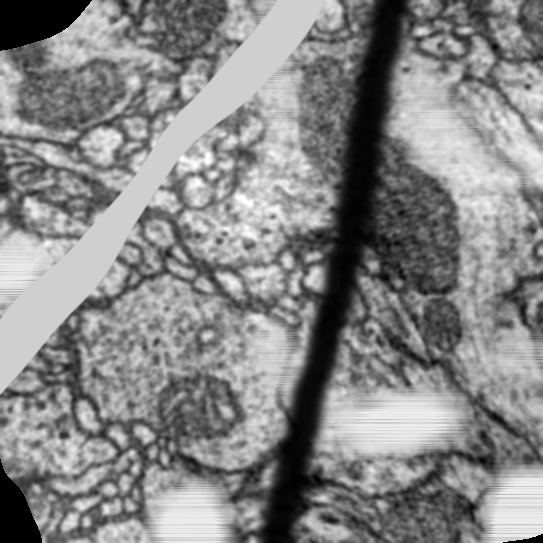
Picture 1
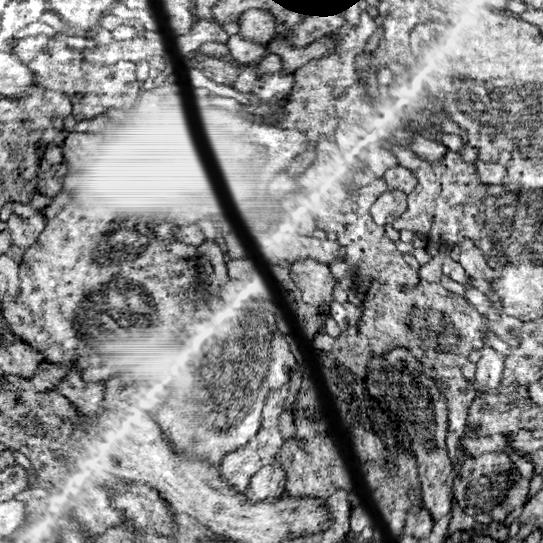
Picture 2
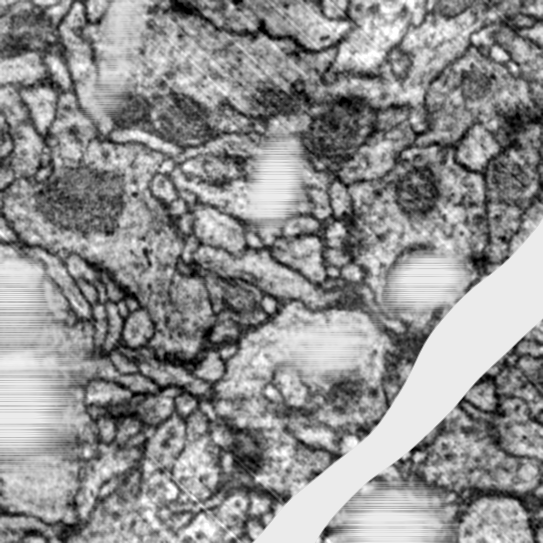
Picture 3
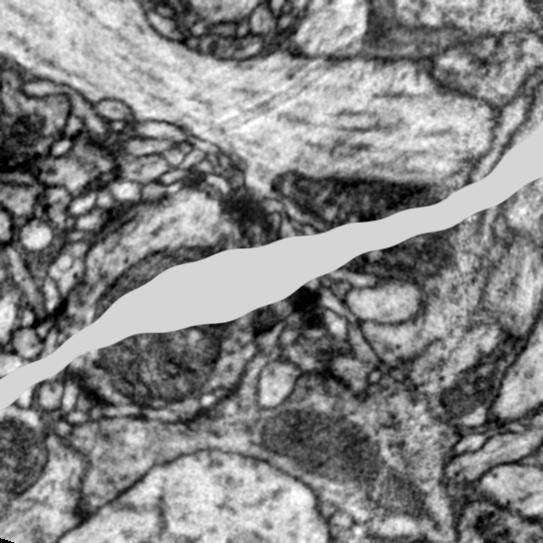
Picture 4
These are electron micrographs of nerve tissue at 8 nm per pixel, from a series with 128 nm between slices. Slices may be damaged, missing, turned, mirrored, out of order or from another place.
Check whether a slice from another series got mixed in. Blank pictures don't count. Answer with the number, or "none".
4

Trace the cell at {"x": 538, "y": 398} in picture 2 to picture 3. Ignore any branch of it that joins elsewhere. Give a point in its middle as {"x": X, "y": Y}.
{"x": 24, "y": 159}

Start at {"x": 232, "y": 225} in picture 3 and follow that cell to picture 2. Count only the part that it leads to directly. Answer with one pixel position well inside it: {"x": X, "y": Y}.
{"x": 314, "y": 278}

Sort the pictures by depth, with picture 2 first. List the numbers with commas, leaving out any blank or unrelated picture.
2, 3, 1

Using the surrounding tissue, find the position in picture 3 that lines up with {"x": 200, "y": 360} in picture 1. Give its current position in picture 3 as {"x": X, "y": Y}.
{"x": 303, "y": 385}

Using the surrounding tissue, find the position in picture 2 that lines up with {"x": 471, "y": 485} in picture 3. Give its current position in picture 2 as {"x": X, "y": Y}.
{"x": 104, "y": 52}

